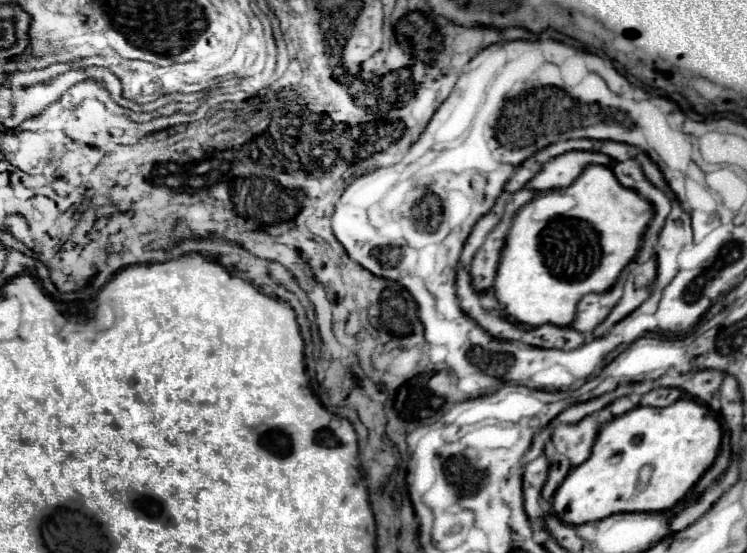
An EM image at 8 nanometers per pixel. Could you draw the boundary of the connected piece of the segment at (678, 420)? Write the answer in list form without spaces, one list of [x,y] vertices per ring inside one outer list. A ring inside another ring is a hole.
[[[684,398],[666,408],[638,406],[630,412],[614,418],[600,430],[590,458],[584,464],[572,468],[572,472],[566,476],[566,480],[556,490],[556,494],[552,498],[552,508],[562,522],[572,524],[572,526],[580,526],[586,522],[598,522],[598,520],[608,518],[610,514],[618,514],[618,512],[668,510],[668,508],[676,506],[694,488],[694,484],[702,478],[702,474],[714,464],[714,460],[718,456],[718,448],[720,448],[720,438],[722,438],[722,430],[720,430],[718,420],[706,410],[706,406],[702,406],[696,400]],[[644,466],[652,466],[652,474],[646,484],[640,480],[640,470]]]

